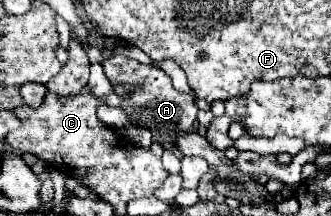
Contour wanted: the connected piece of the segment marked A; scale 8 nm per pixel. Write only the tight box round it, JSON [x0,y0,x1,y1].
[103,56,197,136]

